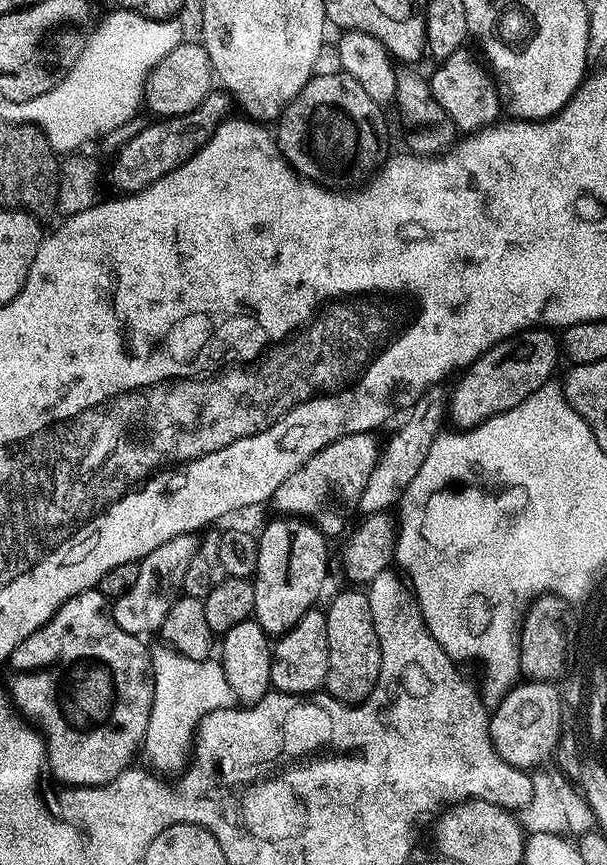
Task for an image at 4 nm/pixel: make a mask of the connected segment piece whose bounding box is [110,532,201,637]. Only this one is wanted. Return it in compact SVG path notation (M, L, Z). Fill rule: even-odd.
M187 532L170 538L170 542L162 542L158 550L150 550L150 554L139 561L140 569L134 586L126 595L117 598L110 608L114 622L118 622L122 630L138 637L143 637L144 632L159 633L170 606L181 595L186 566L190 566L190 558L194 558L200 541L199 535Z

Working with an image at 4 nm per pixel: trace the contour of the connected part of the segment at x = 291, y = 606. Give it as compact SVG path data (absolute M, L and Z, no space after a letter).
M276 518L258 532L258 566L252 585L254 586L254 610L252 616L270 638L284 636L296 625L302 614L313 611L316 599L324 588L328 576L328 544L323 532L315 524L303 518Z

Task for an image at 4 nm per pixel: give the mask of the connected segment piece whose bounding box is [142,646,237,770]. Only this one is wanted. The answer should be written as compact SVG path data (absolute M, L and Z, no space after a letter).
M159 647L151 649L154 702L142 752L143 755L148 755L153 769L180 770L185 767L186 759L193 747L194 733L200 727L200 719L219 708L233 707L237 703L237 698L230 690L230 684L226 682L226 674L219 659L191 660L178 654L175 648Z

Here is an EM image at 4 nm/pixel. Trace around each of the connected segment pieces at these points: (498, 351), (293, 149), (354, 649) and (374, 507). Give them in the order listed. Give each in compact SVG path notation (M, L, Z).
M540 326L530 328L527 332L518 332L508 340L498 341L463 369L456 389L450 392L450 420L452 418L456 423L453 425L460 430L477 428L492 416L521 404L526 397L534 394L534 390L553 379L556 356L558 360L557 337Z
M345 72L313 76L284 107L284 113L274 128L276 147L305 180L315 180L325 186L356 186L381 163L385 155L384 143L388 140L388 128L384 125L384 112L385 109L376 104L374 98L370 98L370 94L366 94L366 90L362 90L362 86L358 86L358 82L354 82L354 78Z
M367 591L340 592L324 612L326 618L326 642L330 646L328 651L328 669L324 679L324 688L327 695L335 700L343 700L345 704L358 705L363 702L376 688L378 674L382 670L382 650L378 642L378 634L374 634L374 618L370 618L370 602Z
M437 386L423 392L407 413L408 421L397 430L396 436L389 438L388 445L383 445L376 469L370 474L370 482L366 482L366 490L362 490L359 506L361 513L386 512L399 505L400 497L404 495L410 482L414 482L414 474L422 470L422 462L426 462L430 454L432 441L441 435L440 422L446 418L446 392L442 389L443 387Z

